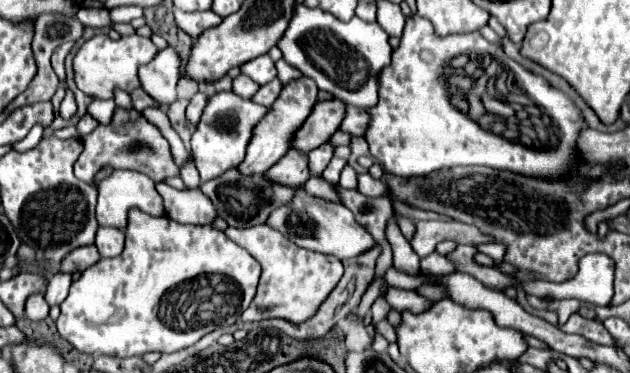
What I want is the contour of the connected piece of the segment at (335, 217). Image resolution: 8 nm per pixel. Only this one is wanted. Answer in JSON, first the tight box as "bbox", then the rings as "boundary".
{"bbox":[268,192,376,260],"boundary":[[[296,192],[296,200],[292,200],[288,208],[280,208],[280,212],[272,212],[268,224],[272,228],[278,228],[288,240],[292,240],[300,248],[320,254],[332,254],[340,260],[356,258],[376,246],[374,238],[354,220],[352,212],[346,206],[324,204],[324,200],[312,200],[312,196],[304,196],[304,192]]]}

